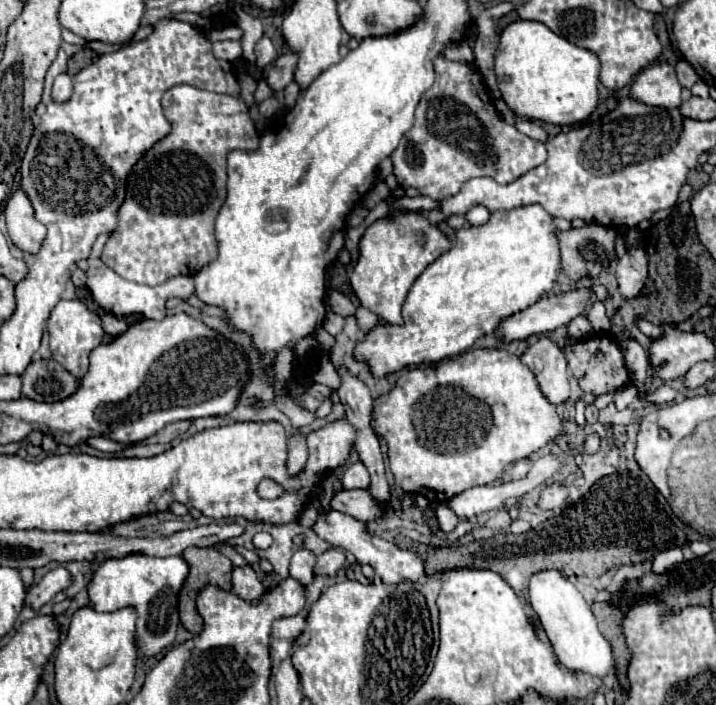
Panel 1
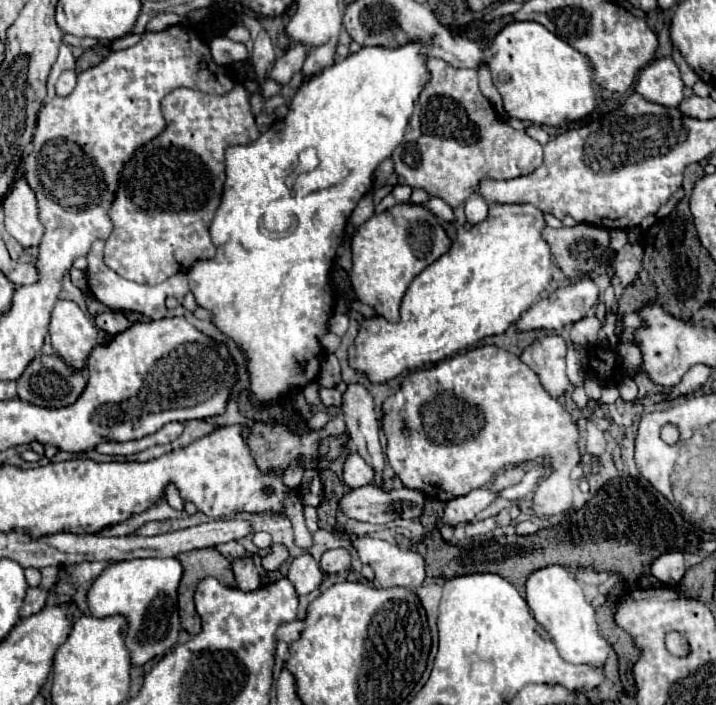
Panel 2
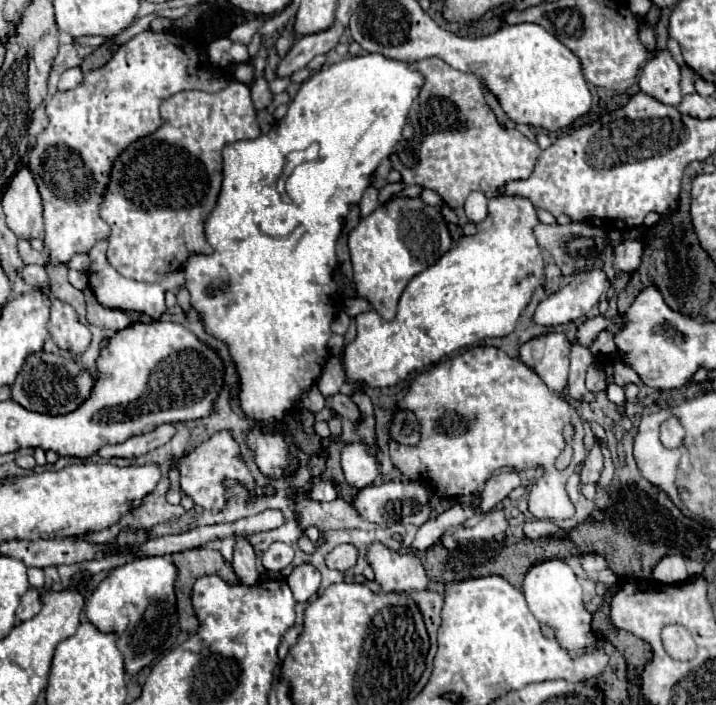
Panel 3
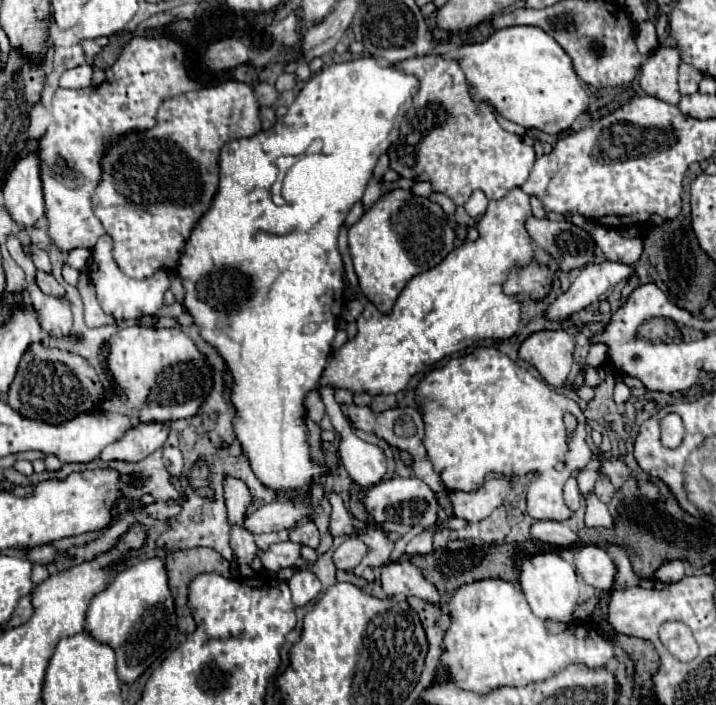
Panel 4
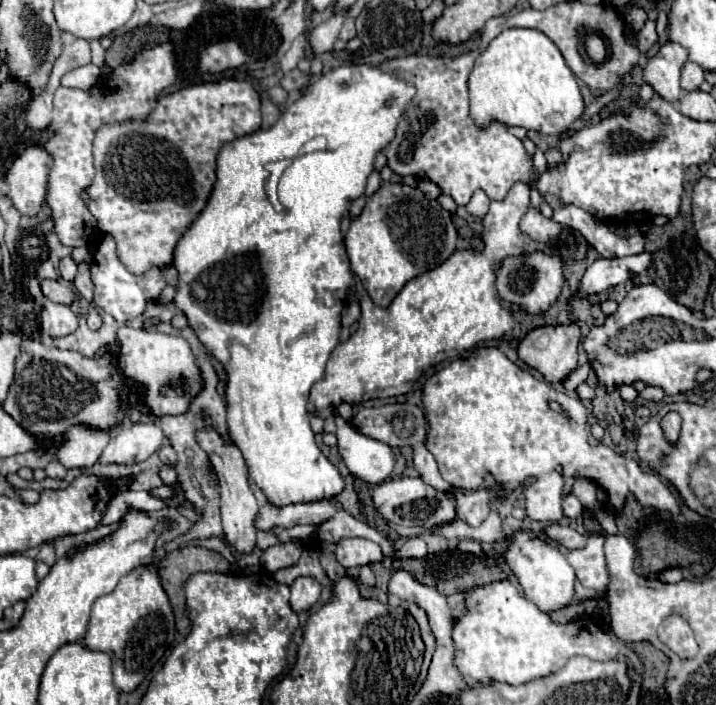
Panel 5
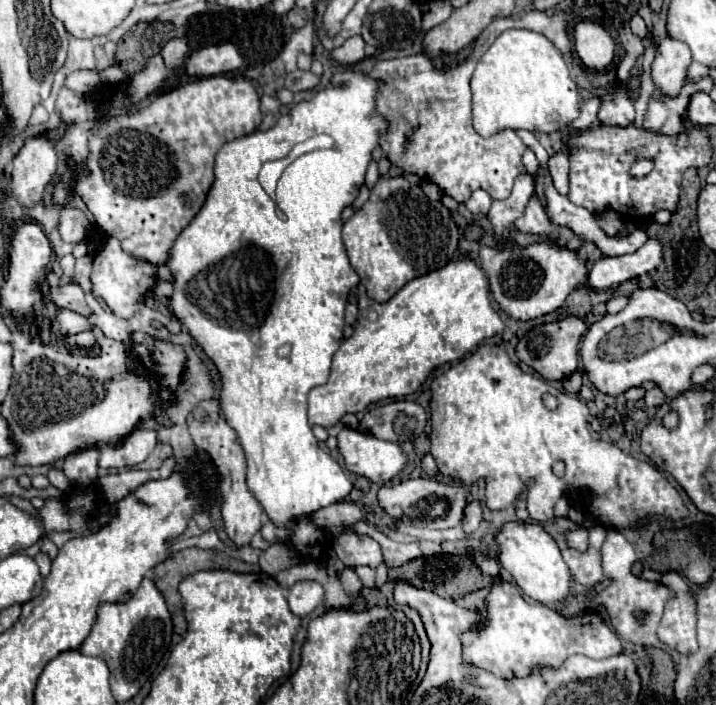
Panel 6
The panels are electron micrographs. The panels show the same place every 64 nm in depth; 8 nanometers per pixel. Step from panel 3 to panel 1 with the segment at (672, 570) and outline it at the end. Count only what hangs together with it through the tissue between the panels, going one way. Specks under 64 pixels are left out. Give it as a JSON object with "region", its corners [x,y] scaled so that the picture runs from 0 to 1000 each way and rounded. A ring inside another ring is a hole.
{"region":[[[944,774],[944,777],[936,777],[936,780],[927,780],[925,786],[919,786],[913,791],[913,811],[925,814],[936,806],[941,806],[944,800],[950,800],[955,791],[953,791],[953,780]]]}

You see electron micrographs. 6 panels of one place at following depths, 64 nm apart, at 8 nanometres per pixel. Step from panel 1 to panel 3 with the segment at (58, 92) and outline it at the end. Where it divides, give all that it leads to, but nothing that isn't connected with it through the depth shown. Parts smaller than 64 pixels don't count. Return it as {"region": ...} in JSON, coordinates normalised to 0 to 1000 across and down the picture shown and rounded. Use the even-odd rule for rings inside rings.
{"region":[[[98,96],[98,99],[92,99],[92,102],[84,108],[81,128],[84,128],[84,130],[87,130],[87,128],[101,128],[101,125],[106,125],[106,122],[115,116],[115,111],[117,111],[117,105],[115,105],[112,96]]]}

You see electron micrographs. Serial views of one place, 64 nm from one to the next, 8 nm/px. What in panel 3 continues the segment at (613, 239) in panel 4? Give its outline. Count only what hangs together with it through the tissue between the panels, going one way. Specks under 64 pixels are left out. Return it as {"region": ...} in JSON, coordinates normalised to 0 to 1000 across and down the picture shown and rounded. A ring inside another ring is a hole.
{"region":[[[872,340],[858,352],[858,377],[863,389],[883,389],[894,377],[897,346],[891,340]]]}

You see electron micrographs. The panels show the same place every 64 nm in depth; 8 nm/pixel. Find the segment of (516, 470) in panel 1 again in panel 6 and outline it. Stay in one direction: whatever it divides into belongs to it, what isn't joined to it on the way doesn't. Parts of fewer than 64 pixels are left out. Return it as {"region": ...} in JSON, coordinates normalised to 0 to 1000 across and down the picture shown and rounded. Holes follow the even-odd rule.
{"region":[[[656,709],[651,715],[648,735],[645,735],[648,755],[662,755],[670,746],[670,740],[673,740],[673,723],[676,723],[676,715],[670,709]]]}

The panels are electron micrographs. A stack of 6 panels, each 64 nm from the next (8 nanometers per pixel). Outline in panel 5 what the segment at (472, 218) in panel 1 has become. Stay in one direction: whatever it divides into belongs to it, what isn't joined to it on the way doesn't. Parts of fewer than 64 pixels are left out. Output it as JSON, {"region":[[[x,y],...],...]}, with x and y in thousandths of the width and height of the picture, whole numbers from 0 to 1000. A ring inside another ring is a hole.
{"region":[[[665,270],[662,278],[656,281],[656,287],[651,289],[651,298],[654,298],[659,306],[673,309],[673,306],[679,304],[679,298],[682,298],[682,289],[684,289],[684,281],[679,278],[679,272],[676,272],[676,270]]]}

